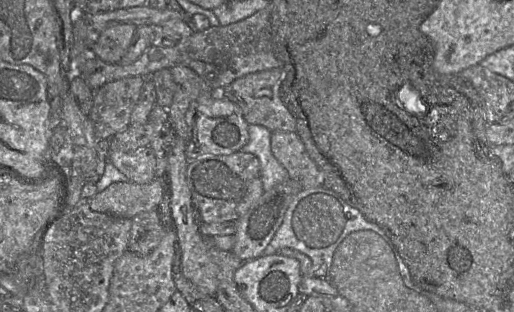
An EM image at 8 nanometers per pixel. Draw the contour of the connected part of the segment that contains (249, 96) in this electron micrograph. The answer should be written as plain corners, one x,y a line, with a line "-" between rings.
283,67
246,74
225,86
221,90
221,96
237,104
250,125
261,125
271,132
296,132
296,119
281,99
284,74

